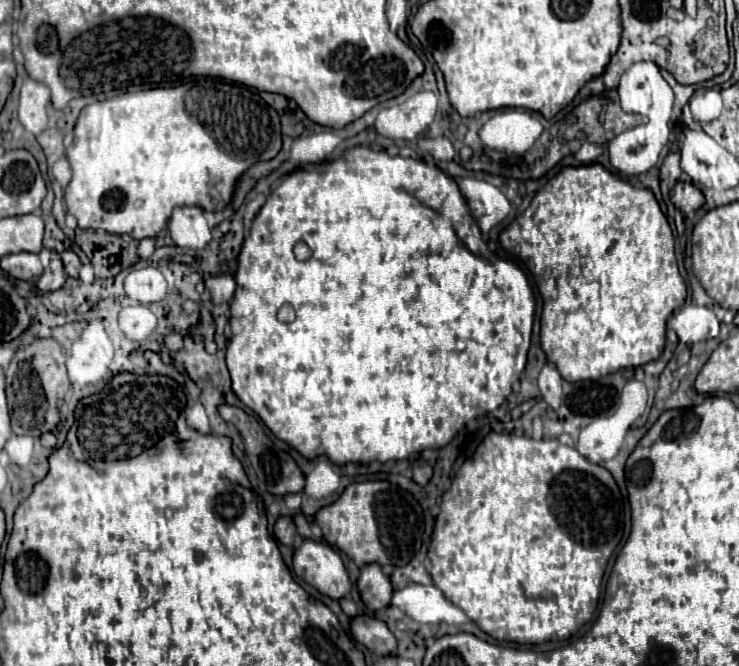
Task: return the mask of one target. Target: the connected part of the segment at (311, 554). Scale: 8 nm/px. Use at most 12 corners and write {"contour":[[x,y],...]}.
{"contour":[[304,540],[294,572],[320,594],[340,600],[352,582],[328,544]]}

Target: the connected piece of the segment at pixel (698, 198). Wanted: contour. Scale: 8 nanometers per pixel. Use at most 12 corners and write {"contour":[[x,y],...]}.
{"contour":[[678,182],[670,200],[687,216],[704,204],[690,182]]}

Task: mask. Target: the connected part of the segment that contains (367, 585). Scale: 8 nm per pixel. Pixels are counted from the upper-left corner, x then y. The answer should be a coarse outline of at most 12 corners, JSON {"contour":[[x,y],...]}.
{"contour":[[378,564],[360,570],[358,592],[366,608],[390,606],[394,586]]}

